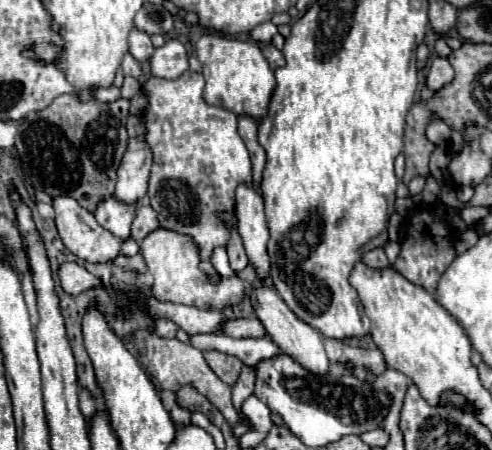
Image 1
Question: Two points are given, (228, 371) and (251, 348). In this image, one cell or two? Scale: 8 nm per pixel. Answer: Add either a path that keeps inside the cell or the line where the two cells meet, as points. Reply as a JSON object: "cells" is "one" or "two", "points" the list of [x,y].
{"cells":"two","points":[[203,352],[208,350],[222,351],[227,355],[238,357],[244,364]]}

